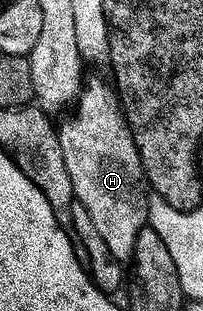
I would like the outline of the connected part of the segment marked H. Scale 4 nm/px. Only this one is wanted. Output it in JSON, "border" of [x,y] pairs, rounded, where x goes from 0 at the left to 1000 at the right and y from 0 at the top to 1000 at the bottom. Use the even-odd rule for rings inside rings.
{"border":[[[453,254],[394,305],[374,373],[291,412],[325,547],[365,582],[389,662],[443,685],[502,775],[591,846],[626,849],[680,788],[680,762],[734,727],[734,605],[719,598],[700,505],[660,453],[596,328],[547,277]],[[537,280],[537,283],[532,283]]]}

